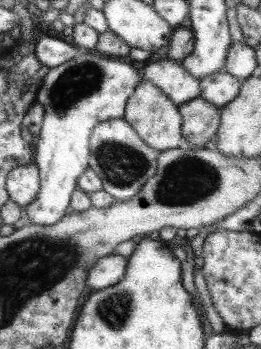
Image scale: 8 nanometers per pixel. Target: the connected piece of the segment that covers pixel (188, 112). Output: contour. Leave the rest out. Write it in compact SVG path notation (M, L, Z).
M200 96L195 97L191 101L182 103L178 106L178 110L181 116L181 136L186 141L185 146L190 143L196 145L198 148L202 148L202 145L208 141L218 129L219 123L219 111L220 109L212 106L208 101L203 101Z

